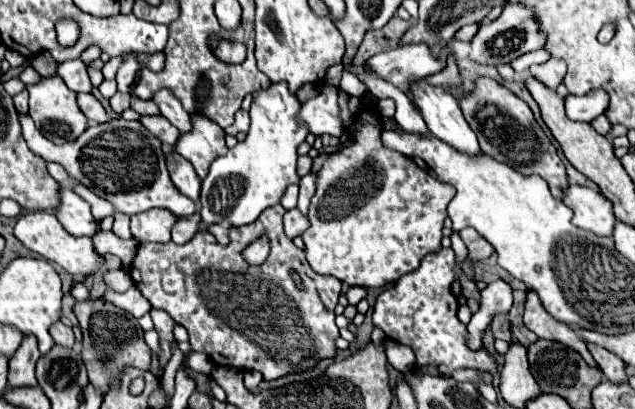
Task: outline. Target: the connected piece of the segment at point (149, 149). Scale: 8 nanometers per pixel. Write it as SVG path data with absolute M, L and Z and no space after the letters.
M20 117L24 139L30 147L32 139L32 151L40 155L46 161L60 163L70 177L76 177L80 183L84 183L90 191L94 191L98 197L110 201L116 211L126 215L136 215L148 209L168 209L176 217L192 215L196 213L196 205L186 195L180 195L176 187L172 187L172 181L166 171L164 153L160 149L160 141L156 135L152 135L148 129L142 127L140 121L126 121L126 119L114 119L104 125L88 127L80 139L74 143L54 145L52 141L36 135L30 137L36 127L28 127L28 117Z

